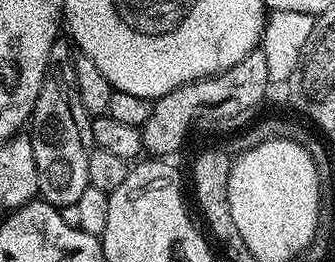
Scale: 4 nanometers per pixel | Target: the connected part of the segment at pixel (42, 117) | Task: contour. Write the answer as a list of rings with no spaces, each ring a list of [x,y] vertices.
[[[66,37],[56,38],[53,48],[49,48],[41,92],[29,123],[33,156],[37,159],[38,197],[56,208],[76,205],[77,200],[81,200],[81,192],[91,185],[89,156],[95,144],[91,131],[92,115],[85,112],[81,92],[77,92],[75,56],[76,51]]]

